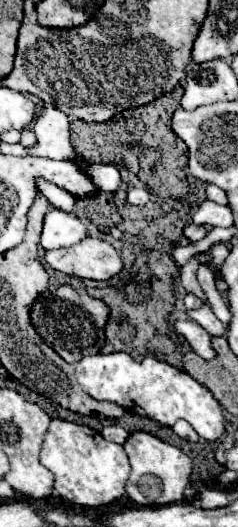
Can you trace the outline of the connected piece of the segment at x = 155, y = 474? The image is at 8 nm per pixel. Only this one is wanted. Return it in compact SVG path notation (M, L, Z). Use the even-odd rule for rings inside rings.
M144 431L132 433L126 439L124 449L126 449L130 465L132 465L132 473L126 483L126 493L136 505L158 507L158 505L182 501L184 489L188 487L190 475L192 475L192 459L188 455L184 455L178 447L172 447Z

